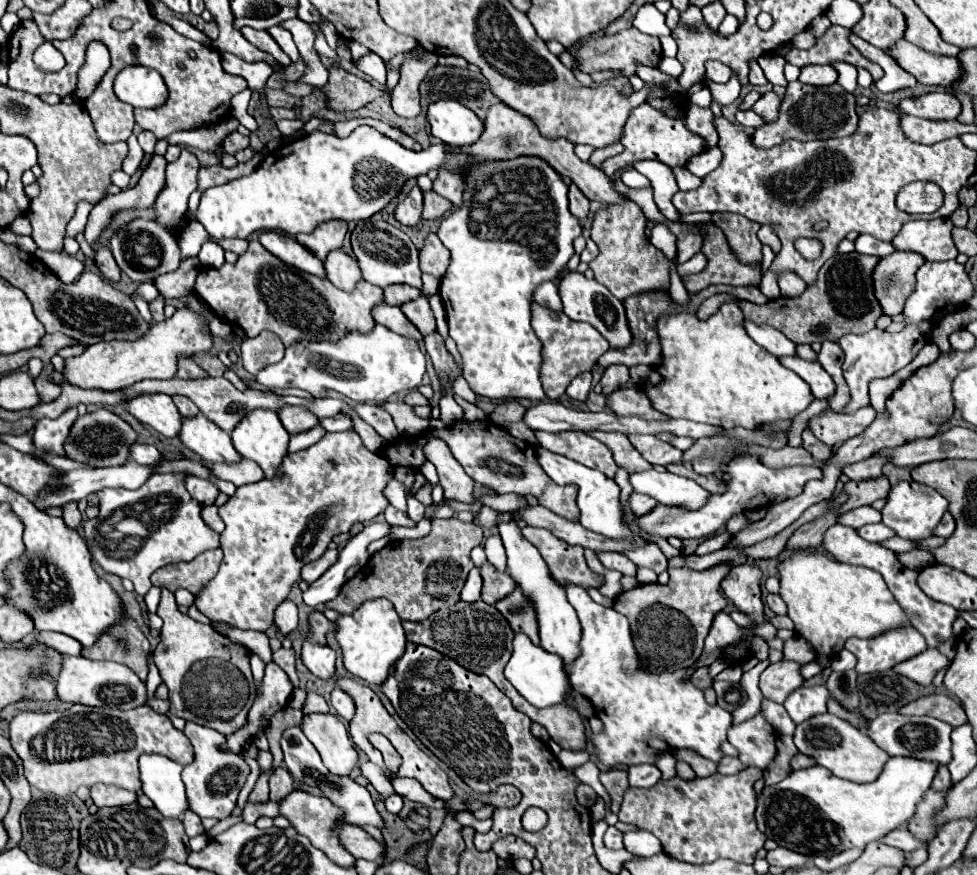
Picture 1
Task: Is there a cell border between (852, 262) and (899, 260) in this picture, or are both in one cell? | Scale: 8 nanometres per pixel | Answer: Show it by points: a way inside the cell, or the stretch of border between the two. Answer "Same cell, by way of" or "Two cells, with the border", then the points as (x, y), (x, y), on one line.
Two cells, with the border (881, 258), (874, 269), (873, 284), (876, 297), (882, 306), (883, 314)

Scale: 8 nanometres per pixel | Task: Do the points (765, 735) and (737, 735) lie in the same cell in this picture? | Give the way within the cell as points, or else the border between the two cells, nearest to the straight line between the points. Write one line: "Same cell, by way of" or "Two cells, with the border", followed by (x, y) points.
Same cell, by way of (751, 731)

